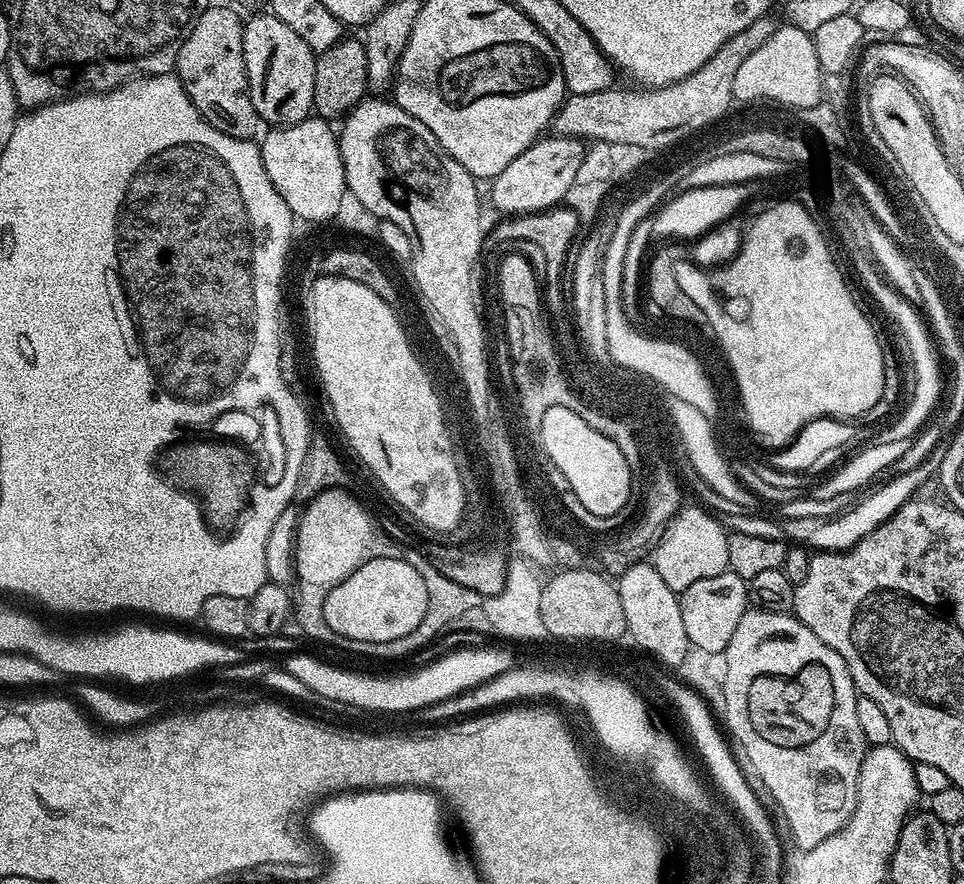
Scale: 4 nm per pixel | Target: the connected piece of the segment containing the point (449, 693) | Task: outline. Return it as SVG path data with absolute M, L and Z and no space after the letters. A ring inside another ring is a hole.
M476 648L474 650L456 650L414 672L400 676L364 674L296 652L289 655L289 663L286 668L292 676L310 688L317 697L342 701L352 708L373 711L377 714L384 711L408 714L476 688L478 685L510 671L515 666L516 660L506 648Z

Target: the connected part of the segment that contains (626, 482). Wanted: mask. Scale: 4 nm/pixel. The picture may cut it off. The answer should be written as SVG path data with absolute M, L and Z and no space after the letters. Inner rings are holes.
M551 407L543 415L541 442L550 459L572 484L582 504L593 514L610 516L629 502L632 473L625 456L614 442L565 407Z

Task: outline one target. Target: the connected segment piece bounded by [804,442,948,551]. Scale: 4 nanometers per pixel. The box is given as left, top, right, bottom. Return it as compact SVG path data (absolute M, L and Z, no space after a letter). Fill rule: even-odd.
M941 442L936 444L927 459L915 467L914 470L899 473L891 477L892 480L890 482L870 493L850 510L830 520L829 518L823 519L819 528L814 530L812 538L806 539L804 544L811 549L819 551L844 551L847 548L852 548L862 537L865 537L871 530L876 529L878 525L893 516L905 501L911 499L917 491L926 485L925 483L931 477L933 479L939 473L947 449L947 443ZM910 484L914 484L914 488L910 488ZM822 540L826 540L826 542L822 542ZM844 540L850 540L850 542L844 542Z

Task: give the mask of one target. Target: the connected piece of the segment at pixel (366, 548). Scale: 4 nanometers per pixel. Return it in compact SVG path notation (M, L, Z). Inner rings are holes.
M329 490L317 493L311 500L307 501L308 508L298 520L296 529L296 579L294 581L294 622L308 635L308 640L315 642L322 636L322 646L327 646L334 640L334 650L340 650L340 642L343 635L334 630L326 630L326 618L320 618L316 614L316 606L321 606L320 602L326 602L330 590L338 586L340 580L350 578L358 566L370 562L375 556L380 556L380 532L381 525L376 525L372 521L372 516L351 496L347 490Z

